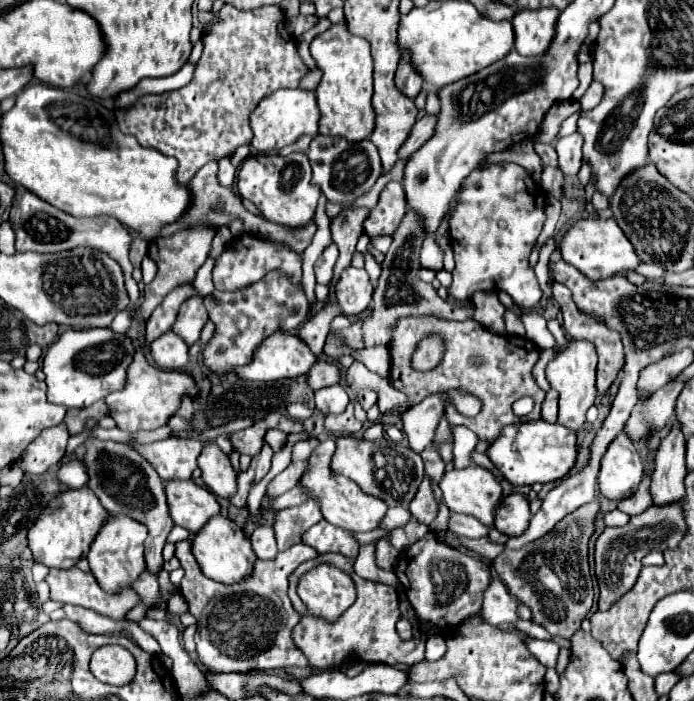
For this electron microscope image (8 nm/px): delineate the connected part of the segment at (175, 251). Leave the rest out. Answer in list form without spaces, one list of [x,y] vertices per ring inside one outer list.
[[[201,225],[201,227],[195,227],[195,229],[179,231],[173,237],[159,237],[159,239],[155,239],[155,241],[149,243],[149,257],[155,259],[155,255],[157,255],[155,263],[157,263],[159,271],[157,271],[157,277],[149,285],[145,285],[143,303],[141,303],[141,307],[131,309],[131,319],[145,323],[151,317],[153,309],[163,303],[163,299],[165,299],[167,293],[171,293],[179,285],[193,283],[197,269],[205,263],[209,251],[211,251],[213,235],[215,235],[215,229],[211,229],[207,225]]]

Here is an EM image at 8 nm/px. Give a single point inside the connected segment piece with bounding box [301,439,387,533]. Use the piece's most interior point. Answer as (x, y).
(344, 505)

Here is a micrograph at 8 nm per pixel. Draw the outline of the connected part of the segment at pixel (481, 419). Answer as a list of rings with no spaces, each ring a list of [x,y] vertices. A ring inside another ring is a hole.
[[[433,315],[425,317],[399,317],[391,329],[391,383],[403,383],[403,393],[407,393],[407,401],[403,403],[401,411],[407,411],[409,407],[421,403],[425,397],[431,393],[445,393],[451,389],[465,389],[477,395],[483,401],[483,409],[475,419],[467,419],[457,413],[449,413],[449,425],[451,429],[457,425],[469,427],[479,439],[493,443],[501,429],[505,425],[513,423],[527,423],[541,419],[541,403],[545,399],[545,391],[535,383],[533,379],[533,365],[539,359],[539,347],[525,339],[525,337],[511,337],[511,335],[495,335],[481,327],[477,321],[467,319],[467,321],[449,321],[449,319],[439,319]],[[439,331],[439,335],[445,341],[445,357],[439,363],[437,369],[429,373],[419,373],[411,369],[411,355],[415,351],[415,345],[419,339],[423,339],[427,333]],[[529,345],[529,347],[527,347]],[[473,357],[479,359],[479,363],[473,363]],[[519,397],[531,397],[535,401],[535,407],[529,415],[525,417],[515,417],[511,411],[511,405]]]

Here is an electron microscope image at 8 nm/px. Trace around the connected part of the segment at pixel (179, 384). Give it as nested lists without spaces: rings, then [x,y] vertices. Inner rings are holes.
[[[137,351],[133,355],[131,367],[127,367],[127,383],[123,391],[113,391],[111,395],[107,395],[105,401],[119,429],[139,431],[139,429],[157,429],[161,425],[167,425],[167,419],[179,409],[181,397],[185,393],[189,393],[191,397],[197,395],[197,385],[191,375],[183,371],[169,371],[157,365],[151,365],[147,363],[145,355]]]

